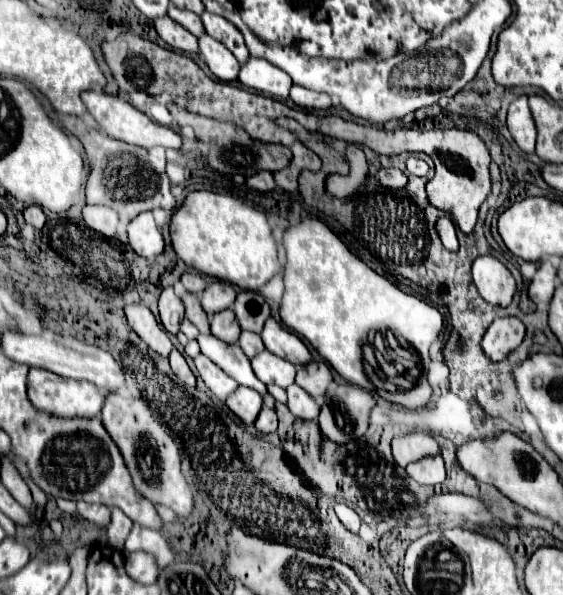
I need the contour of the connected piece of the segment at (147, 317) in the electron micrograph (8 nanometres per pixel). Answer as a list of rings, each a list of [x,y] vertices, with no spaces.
[[[144,304],[126,306],[124,312],[126,312],[126,318],[128,318],[128,324],[148,344],[148,348],[152,348],[160,356],[168,358],[168,354],[172,350],[172,342],[170,342],[168,334],[158,326],[154,314]]]

